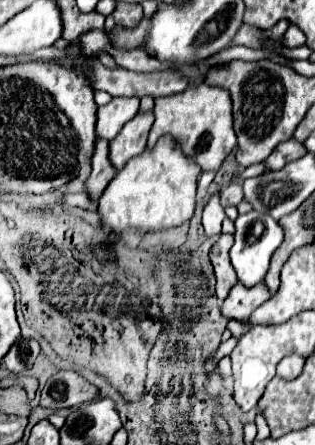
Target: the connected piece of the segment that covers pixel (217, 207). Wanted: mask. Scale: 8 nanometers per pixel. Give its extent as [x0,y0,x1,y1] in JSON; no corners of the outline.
[202,195,226,237]

